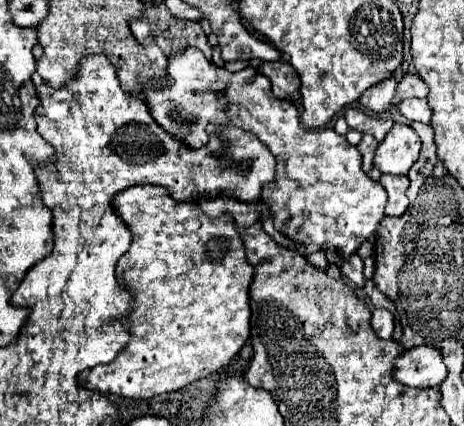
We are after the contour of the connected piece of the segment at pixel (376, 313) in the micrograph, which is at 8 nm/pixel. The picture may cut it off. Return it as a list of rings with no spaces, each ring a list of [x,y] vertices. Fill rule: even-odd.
[[[373,310],[371,326],[379,338],[391,338],[393,334],[393,316],[387,310]]]

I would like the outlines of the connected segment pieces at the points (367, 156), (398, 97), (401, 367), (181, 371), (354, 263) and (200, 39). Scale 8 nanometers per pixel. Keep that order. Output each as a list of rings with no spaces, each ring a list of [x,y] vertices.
[[[365,134],[363,140],[357,144],[357,150],[363,154],[363,170],[365,172],[369,172],[373,168],[373,156],[375,156],[377,146],[379,146],[379,142],[371,134]]]
[[[407,72],[407,74],[401,78],[401,82],[399,82],[397,92],[395,92],[391,104],[399,104],[399,102],[403,102],[405,98],[427,98],[427,92],[429,92],[429,88],[427,88],[427,84],[419,78],[419,74]]]
[[[431,346],[407,350],[393,364],[393,378],[411,388],[437,388],[447,376],[443,356]]]
[[[133,186],[113,200],[115,212],[131,228],[131,248],[119,258],[115,276],[131,290],[135,308],[125,316],[129,342],[111,364],[95,366],[79,374],[79,386],[125,398],[151,398],[175,392],[203,376],[227,366],[249,340],[249,286],[253,266],[245,258],[243,238],[231,216],[209,218],[195,202],[175,202],[161,186]]]
[[[329,252],[329,258],[335,258],[335,264],[339,266],[343,276],[347,276],[353,284],[357,284],[357,288],[363,288],[363,284],[365,284],[365,278],[363,278],[363,260],[357,254],[351,254],[349,260],[343,260],[337,254]]]
[[[143,2],[146,7],[153,8],[159,12],[161,20],[165,20],[165,24],[169,24],[169,36],[159,36],[159,40],[155,40],[161,50],[165,52],[165,56],[171,54],[171,50],[181,50],[187,46],[199,48],[207,58],[211,58],[211,48],[207,44],[207,36],[203,34],[203,28],[199,26],[199,22],[193,20],[181,20],[175,14],[171,14],[165,6],[165,2],[154,4],[151,2]]]

